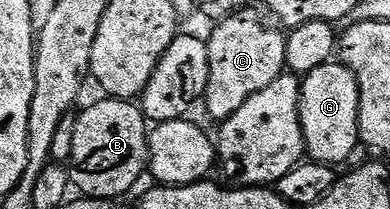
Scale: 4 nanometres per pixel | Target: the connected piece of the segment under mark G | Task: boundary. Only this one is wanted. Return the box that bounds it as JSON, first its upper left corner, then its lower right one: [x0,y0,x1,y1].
[300,60,361,168]

